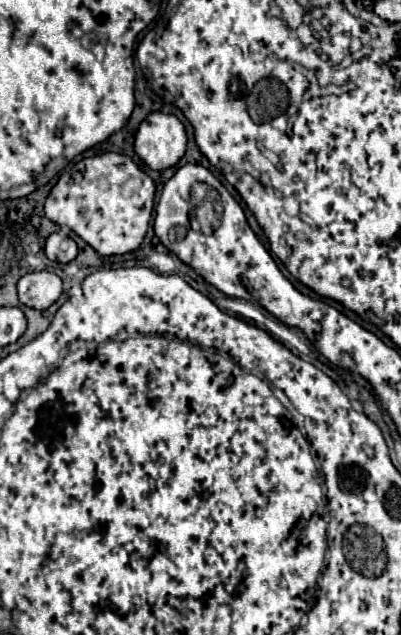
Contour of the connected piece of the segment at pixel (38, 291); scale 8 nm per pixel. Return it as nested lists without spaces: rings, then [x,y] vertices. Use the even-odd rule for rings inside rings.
[[[28,272],[18,280],[18,298],[22,304],[46,310],[62,294],[62,280],[54,272]]]

